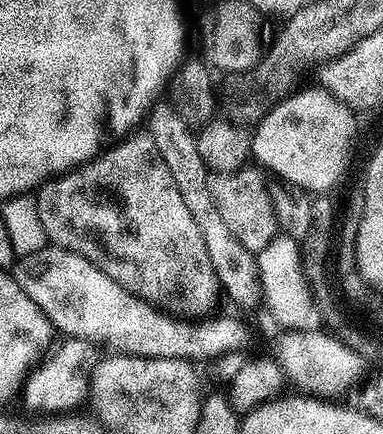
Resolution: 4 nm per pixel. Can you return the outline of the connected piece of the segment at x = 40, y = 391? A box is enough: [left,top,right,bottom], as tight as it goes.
[22,337,94,413]

